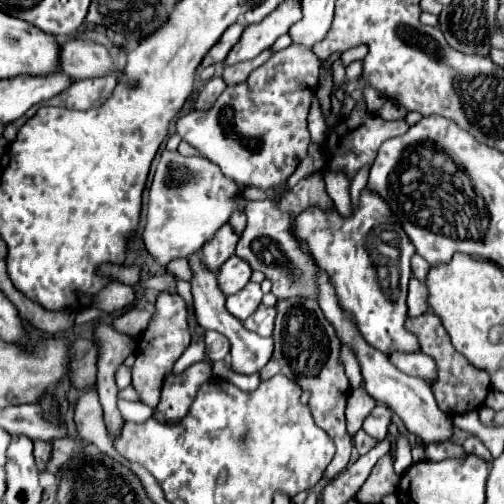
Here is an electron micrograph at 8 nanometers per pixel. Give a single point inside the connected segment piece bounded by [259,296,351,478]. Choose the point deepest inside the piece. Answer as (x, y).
(307, 349)

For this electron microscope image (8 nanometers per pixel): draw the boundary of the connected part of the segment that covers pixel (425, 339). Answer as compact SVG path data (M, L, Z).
M429 312L417 316L417 318L409 318L405 322L405 328L409 328L409 332L413 332L419 340L419 350L427 356L433 358L435 366L437 366L437 376L429 382L433 394L435 394L435 400L439 404L441 410L445 410L445 414L451 414L451 416L459 416L459 414L465 414L465 412L471 412L471 410L477 410L489 390L491 390L491 378L485 370L481 368L475 368L473 364L469 364L453 346L451 346L451 340L449 340L449 334L445 332L445 328L441 326L441 320Z

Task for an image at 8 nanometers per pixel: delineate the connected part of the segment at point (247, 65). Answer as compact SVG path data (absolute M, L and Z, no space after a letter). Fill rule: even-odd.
M263 50L255 60L247 60L247 62L241 62L241 64L235 64L235 66L229 66L223 70L223 80L227 86L235 86L235 84L241 84L249 78L249 74L259 68L261 64L265 64L267 60L271 58L271 52L269 50Z

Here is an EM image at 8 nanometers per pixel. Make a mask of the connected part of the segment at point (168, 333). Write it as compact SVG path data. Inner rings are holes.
M163 292L157 302L155 302L155 316L149 324L149 328L139 336L137 344L137 360L131 368L133 372L133 388L139 396L139 402L147 404L149 408L155 408L159 404L159 394L161 394L161 384L163 378L173 370L175 360L183 354L183 350L189 346L191 336L187 328L187 310L185 310L185 300L181 296L173 296Z

